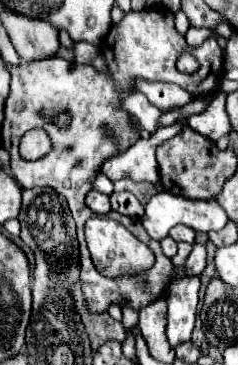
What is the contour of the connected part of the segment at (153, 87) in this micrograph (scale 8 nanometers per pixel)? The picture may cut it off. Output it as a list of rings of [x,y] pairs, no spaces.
[[[139,80],[137,90],[143,92],[151,104],[159,106],[165,112],[171,106],[185,106],[187,102],[193,100],[191,94],[187,94],[187,90],[181,90],[179,86],[171,86],[171,84],[157,84],[157,82]]]

